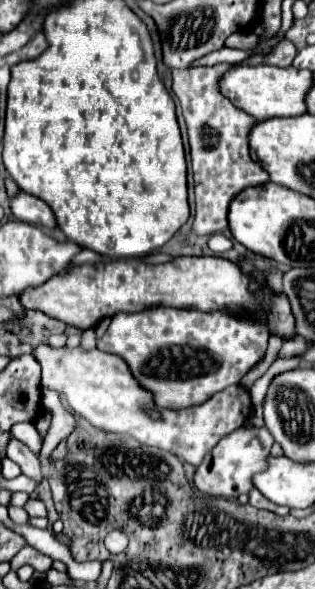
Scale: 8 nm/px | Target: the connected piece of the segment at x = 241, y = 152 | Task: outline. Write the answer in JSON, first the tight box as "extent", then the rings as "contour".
{"extent":[173,64,267,236],"contour":[[[229,64],[213,68],[185,68],[173,70],[173,92],[179,98],[181,114],[187,124],[191,158],[193,158],[193,176],[195,176],[195,222],[193,232],[199,236],[211,236],[227,228],[227,210],[231,198],[247,186],[267,182],[267,172],[251,160],[247,132],[251,130],[251,116],[235,110],[229,100],[219,94],[217,80]]]}

